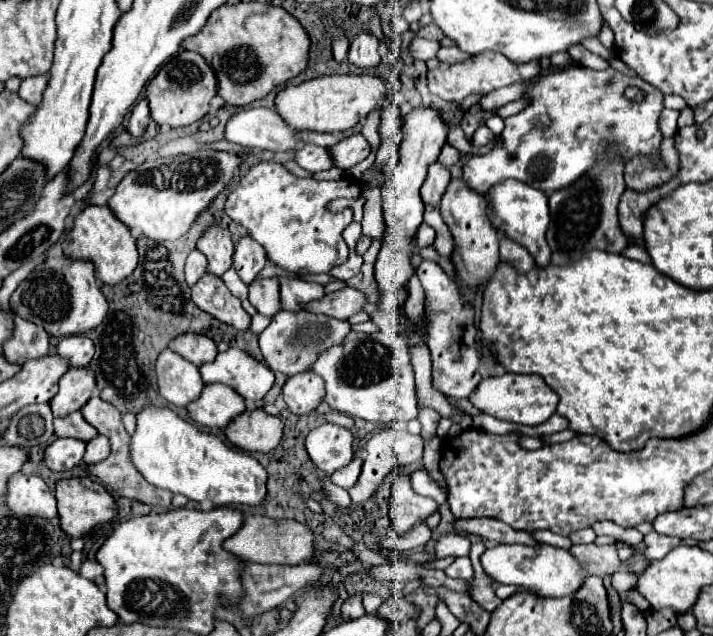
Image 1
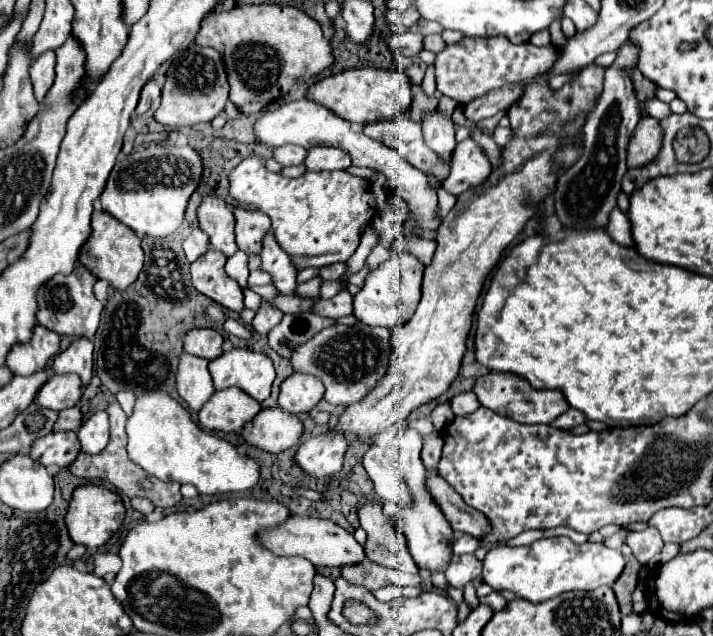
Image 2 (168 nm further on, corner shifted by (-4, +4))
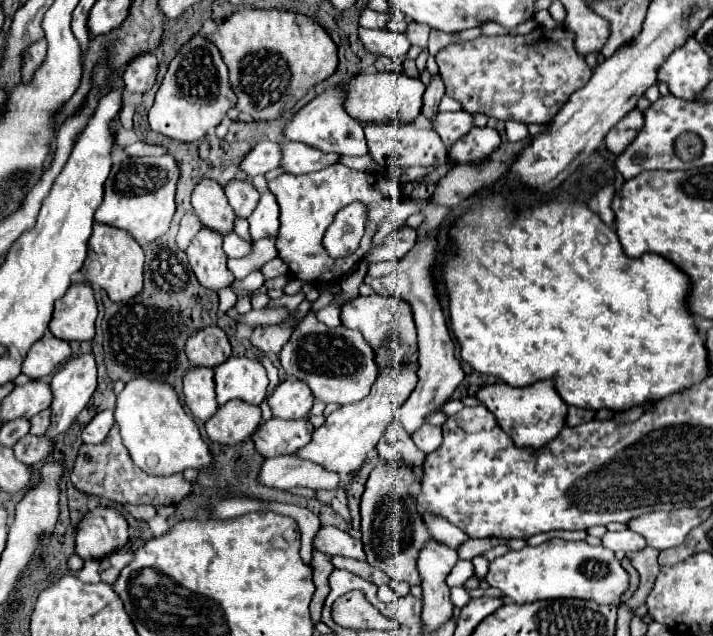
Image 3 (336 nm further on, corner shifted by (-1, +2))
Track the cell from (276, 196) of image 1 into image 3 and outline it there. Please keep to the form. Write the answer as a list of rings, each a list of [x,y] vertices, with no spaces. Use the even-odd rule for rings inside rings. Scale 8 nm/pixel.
[[[341,162],[333,164],[325,170],[319,170],[319,172],[311,172],[311,174],[301,174],[301,176],[283,174],[283,176],[267,182],[267,188],[277,198],[277,204],[281,208],[281,230],[279,230],[279,240],[277,240],[279,258],[285,260],[285,254],[287,254],[289,272],[295,278],[305,280],[305,282],[319,284],[319,282],[341,280],[351,270],[351,266],[365,256],[365,252],[371,246],[371,238],[373,238],[377,224],[385,218],[383,196],[377,190],[377,176],[365,174],[365,172],[355,172],[347,166],[343,166]],[[355,200],[367,206],[367,226],[365,226],[361,244],[359,244],[357,252],[353,252],[351,256],[331,258],[321,244],[323,234],[333,224],[335,214],[341,208],[353,204]]]

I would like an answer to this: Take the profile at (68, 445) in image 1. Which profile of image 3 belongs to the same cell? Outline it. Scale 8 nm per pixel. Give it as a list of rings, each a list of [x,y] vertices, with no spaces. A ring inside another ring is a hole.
[[[27,434],[23,440],[19,440],[13,446],[13,450],[15,450],[17,460],[33,466],[33,464],[43,462],[53,452],[53,446],[55,446],[55,440],[47,440],[45,436]]]

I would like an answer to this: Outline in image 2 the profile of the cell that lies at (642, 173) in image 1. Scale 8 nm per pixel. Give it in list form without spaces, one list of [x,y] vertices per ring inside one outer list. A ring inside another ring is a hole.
[[[652,116],[640,118],[634,134],[628,142],[628,166],[644,166],[654,158],[658,146],[662,144],[662,130],[658,130],[658,120]]]

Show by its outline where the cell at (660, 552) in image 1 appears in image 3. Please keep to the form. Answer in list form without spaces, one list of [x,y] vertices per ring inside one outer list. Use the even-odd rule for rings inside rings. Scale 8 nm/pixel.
[[[625,530],[625,532],[607,532],[603,538],[601,538],[603,546],[607,546],[609,550],[617,552],[617,550],[625,550],[625,552],[639,552],[647,546],[647,542],[643,540],[643,536],[631,532],[631,530]]]

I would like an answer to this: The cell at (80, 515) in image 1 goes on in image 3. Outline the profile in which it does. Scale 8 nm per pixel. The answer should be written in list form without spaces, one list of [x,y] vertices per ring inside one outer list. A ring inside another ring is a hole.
[[[97,506],[89,510],[75,530],[75,552],[83,560],[103,558],[129,540],[127,520],[115,508]]]

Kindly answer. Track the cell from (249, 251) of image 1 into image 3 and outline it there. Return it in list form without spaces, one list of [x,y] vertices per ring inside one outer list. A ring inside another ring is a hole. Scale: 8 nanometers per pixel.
[[[233,180],[227,184],[225,194],[229,198],[231,208],[235,210],[237,218],[247,218],[255,210],[255,204],[259,202],[259,192],[253,188],[251,182],[239,182]]]

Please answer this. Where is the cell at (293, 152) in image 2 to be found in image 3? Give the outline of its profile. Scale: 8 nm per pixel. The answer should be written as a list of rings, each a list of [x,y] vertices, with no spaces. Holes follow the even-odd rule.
[[[267,140],[257,142],[253,146],[253,150],[245,156],[241,168],[249,178],[253,178],[257,174],[265,174],[265,172],[277,168],[279,162],[281,162],[281,156],[283,156],[281,154],[281,144],[267,142]]]

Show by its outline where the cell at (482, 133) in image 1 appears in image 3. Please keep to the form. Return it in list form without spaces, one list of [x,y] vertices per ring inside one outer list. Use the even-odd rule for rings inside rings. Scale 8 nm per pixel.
[[[515,120],[505,122],[505,134],[507,134],[509,142],[521,142],[521,140],[525,140],[529,136],[527,126],[521,124],[521,122],[515,122]]]

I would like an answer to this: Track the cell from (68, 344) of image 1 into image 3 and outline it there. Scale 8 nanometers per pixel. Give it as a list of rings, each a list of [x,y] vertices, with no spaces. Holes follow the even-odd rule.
[[[87,352],[87,354],[79,354],[79,356],[73,356],[73,360],[67,360],[63,362],[57,372],[53,374],[53,380],[51,380],[51,390],[53,390],[53,404],[51,404],[51,428],[47,430],[45,436],[49,438],[55,438],[57,434],[65,432],[73,420],[77,418],[77,414],[87,406],[87,402],[91,400],[91,394],[95,392],[95,386],[97,386],[97,368],[95,368],[95,358],[93,358],[93,352]]]

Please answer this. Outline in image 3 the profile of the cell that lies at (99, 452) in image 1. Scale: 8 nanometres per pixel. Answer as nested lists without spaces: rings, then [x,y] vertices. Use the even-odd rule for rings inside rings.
[[[103,410],[99,412],[81,432],[81,438],[85,444],[99,444],[107,438],[111,426],[115,424],[115,418],[113,418],[113,410]]]

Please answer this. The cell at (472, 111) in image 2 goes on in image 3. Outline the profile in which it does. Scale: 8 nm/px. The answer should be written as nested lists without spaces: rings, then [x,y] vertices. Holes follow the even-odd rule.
[[[459,110],[459,112],[439,112],[433,122],[433,130],[441,136],[447,148],[455,140],[459,140],[463,134],[467,134],[473,128],[473,114]]]

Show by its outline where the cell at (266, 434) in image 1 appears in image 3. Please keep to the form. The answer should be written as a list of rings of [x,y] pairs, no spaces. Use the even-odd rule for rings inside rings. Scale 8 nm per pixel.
[[[271,418],[263,422],[251,438],[261,456],[273,458],[283,454],[295,454],[311,440],[311,434],[313,434],[313,426],[307,418],[301,420]]]

